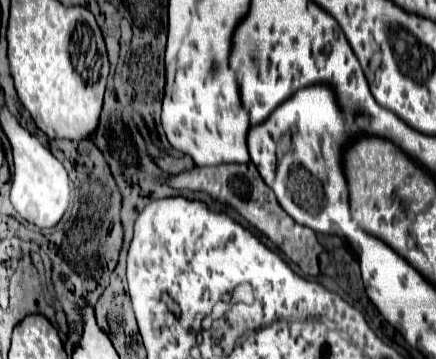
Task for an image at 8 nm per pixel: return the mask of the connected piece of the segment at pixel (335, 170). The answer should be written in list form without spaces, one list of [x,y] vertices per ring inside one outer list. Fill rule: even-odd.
[[[309,86],[299,90],[295,96],[291,96],[283,106],[279,106],[267,122],[259,126],[249,128],[247,146],[253,164],[257,166],[259,174],[267,182],[267,186],[275,192],[279,204],[295,222],[319,232],[319,226],[343,226],[351,224],[349,216],[349,196],[347,196],[347,184],[341,168],[341,154],[343,146],[349,142],[349,138],[355,138],[355,134],[361,134],[361,128],[357,128],[335,104],[335,94],[329,86]],[[299,166],[305,170],[305,180],[299,176]]]

